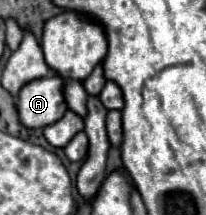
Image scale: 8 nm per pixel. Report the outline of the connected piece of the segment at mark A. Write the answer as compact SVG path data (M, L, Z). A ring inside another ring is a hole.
M48 75L36 79L34 83L26 83L16 99L18 119L28 129L44 129L66 113L66 101L62 93L62 77Z

